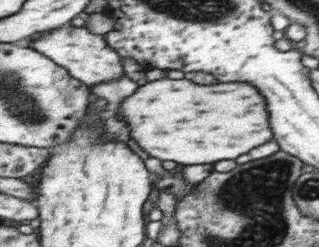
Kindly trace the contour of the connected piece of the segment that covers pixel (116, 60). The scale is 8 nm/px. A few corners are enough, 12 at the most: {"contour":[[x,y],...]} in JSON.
{"contour":[[85,26],[29,46],[91,88],[122,76],[120,54]]}

